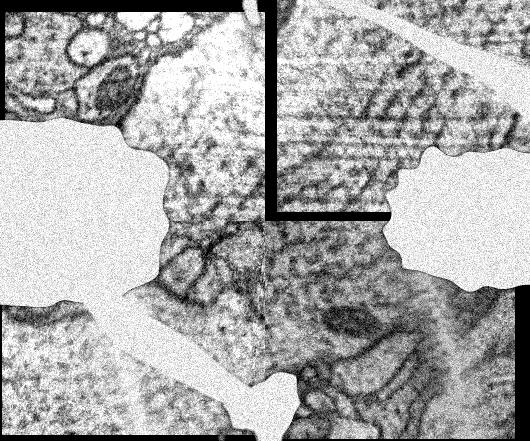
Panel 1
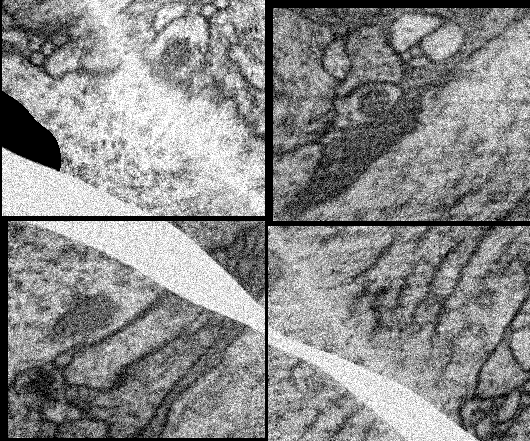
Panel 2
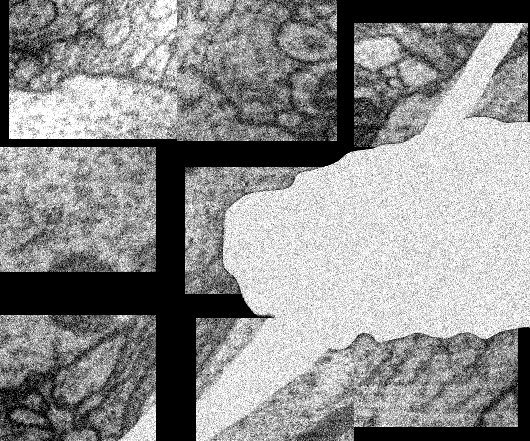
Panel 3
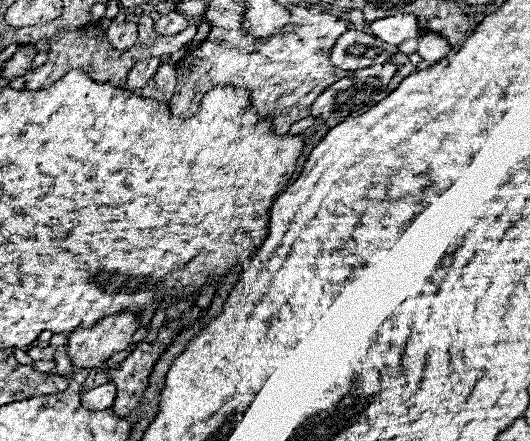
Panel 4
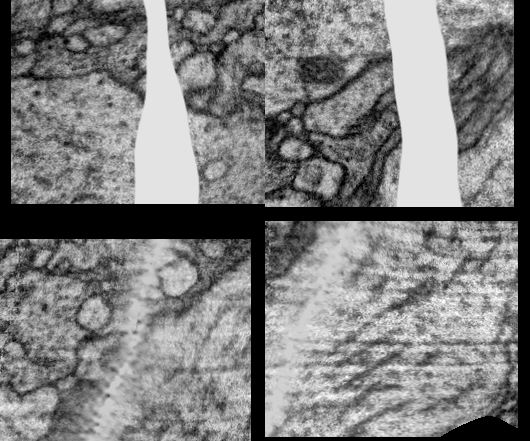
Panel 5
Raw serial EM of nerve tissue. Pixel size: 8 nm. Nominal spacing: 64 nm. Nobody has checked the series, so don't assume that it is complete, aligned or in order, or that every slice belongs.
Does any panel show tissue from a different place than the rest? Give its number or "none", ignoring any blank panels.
none

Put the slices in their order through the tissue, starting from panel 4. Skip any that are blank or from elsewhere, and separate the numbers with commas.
4, 3, 1, 5, 2

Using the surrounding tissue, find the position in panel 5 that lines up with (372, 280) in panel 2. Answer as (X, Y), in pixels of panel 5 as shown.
(407, 288)

